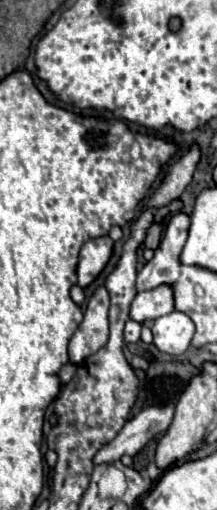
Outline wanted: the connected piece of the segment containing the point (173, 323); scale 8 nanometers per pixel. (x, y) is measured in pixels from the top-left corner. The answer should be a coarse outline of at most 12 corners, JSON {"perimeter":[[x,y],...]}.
{"perimeter":[[172,311],[154,319],[158,351],[182,355],[190,347],[194,323]]}

